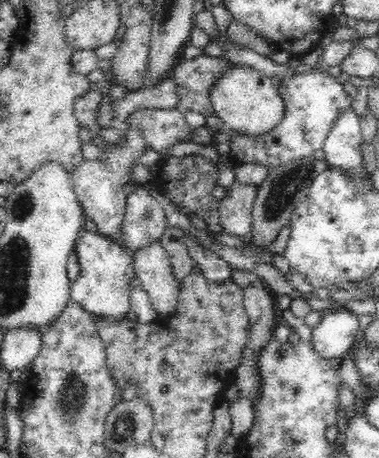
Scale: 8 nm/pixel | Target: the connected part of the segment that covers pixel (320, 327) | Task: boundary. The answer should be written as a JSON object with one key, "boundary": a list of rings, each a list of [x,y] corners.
{"boundary":[[[348,310],[332,311],[314,327],[311,345],[323,359],[346,358],[358,332],[359,316]]]}

